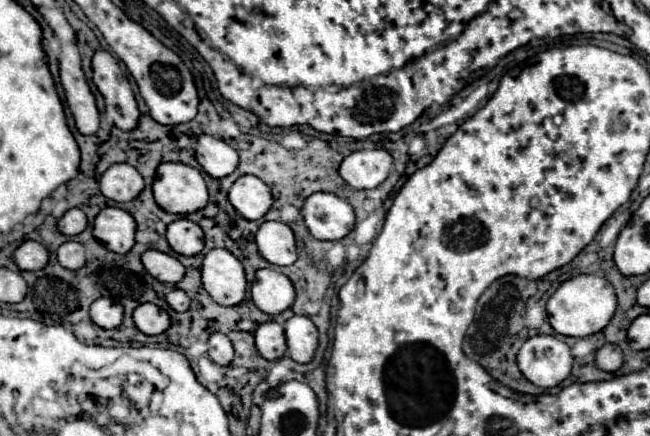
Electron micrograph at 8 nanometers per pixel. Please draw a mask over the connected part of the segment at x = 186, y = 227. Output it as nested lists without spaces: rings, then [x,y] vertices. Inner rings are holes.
[[[186,218],[174,220],[168,230],[166,230],[166,240],[170,244],[170,248],[176,254],[184,254],[184,256],[194,256],[198,252],[202,252],[204,248],[204,234],[202,228]]]

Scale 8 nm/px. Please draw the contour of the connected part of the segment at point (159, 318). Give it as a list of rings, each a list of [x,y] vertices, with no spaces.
[[[140,304],[134,310],[134,324],[144,334],[162,334],[170,326],[170,316],[156,304]]]

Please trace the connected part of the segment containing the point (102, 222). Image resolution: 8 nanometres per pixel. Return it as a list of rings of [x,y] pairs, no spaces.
[[[108,206],[104,208],[96,218],[94,218],[94,238],[100,240],[108,250],[126,254],[136,242],[134,242],[134,232],[136,232],[136,222],[134,218],[122,210]]]

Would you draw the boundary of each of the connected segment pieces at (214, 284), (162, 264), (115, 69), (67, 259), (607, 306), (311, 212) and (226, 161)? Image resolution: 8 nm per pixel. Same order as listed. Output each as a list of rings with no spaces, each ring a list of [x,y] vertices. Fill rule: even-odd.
[[[212,248],[202,264],[204,290],[220,306],[236,306],[246,296],[246,276],[240,260],[224,248]]]
[[[154,248],[142,254],[142,264],[148,270],[148,274],[152,274],[160,282],[176,284],[184,276],[184,266],[178,262],[178,258]]]
[[[96,50],[92,56],[92,72],[92,80],[106,102],[106,116],[120,130],[132,130],[140,112],[132,94],[132,86],[114,56],[106,50]]]
[[[68,240],[64,242],[58,250],[56,250],[56,256],[58,256],[58,262],[60,266],[68,268],[68,270],[78,270],[84,266],[86,258],[84,258],[84,246],[74,242],[74,240]]]
[[[580,274],[558,286],[558,290],[550,296],[546,310],[550,316],[550,326],[558,334],[584,338],[600,332],[610,322],[616,310],[616,294],[608,280],[592,274]]]
[[[332,192],[310,194],[302,206],[302,216],[316,240],[342,240],[354,226],[352,206]]]
[[[202,134],[196,144],[196,160],[202,170],[212,178],[224,178],[232,174],[238,166],[238,154],[220,138]]]

